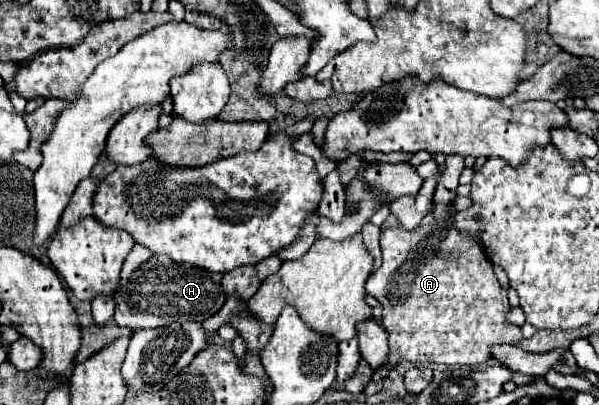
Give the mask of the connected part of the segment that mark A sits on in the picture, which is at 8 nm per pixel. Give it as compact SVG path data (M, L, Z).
M447 156L447 158L445 158L445 172L441 172L441 180L437 180L437 188L435 188L435 194L433 194L433 210L431 210L429 214L423 216L421 224L419 224L413 232L407 232L407 230L403 230L403 228L387 228L387 230L381 232L383 264L381 264L381 268L379 268L375 274L369 276L367 284L365 284L365 290L367 290L371 296L375 296L375 298L381 302L381 306L383 306L381 326L385 328L385 332L387 332L387 336L389 336L391 356L389 356L389 364L385 364L385 368L373 370L373 382L379 382L379 380L387 378L389 372L391 372L393 368L397 368L399 364L403 364L403 362L411 362L411 364L435 362L435 364L449 364L449 366L457 366L457 364L459 364L459 366L479 366L479 364L483 364L483 362L487 362L487 360L491 358L491 348L493 348L493 346L497 346L497 344L511 344L511 346L515 346L515 344L519 344L519 340L523 340L521 328L515 326L515 324L511 324L511 322L507 320L507 312L511 310L511 306L509 306L509 302L507 302L507 292L505 292L505 290L499 286L499 282L497 282L497 276L495 276L495 272L493 272L493 264L483 256L483 252L481 252L481 248L479 248L477 244L471 244L471 242L469 242L465 236L461 236L461 234L457 232L457 228L453 226L455 210L451 208L451 202L453 202L453 198L457 196L455 190L457 190L457 186L459 186L459 176L461 176L461 172L463 172L463 158L461 158L461 156Z

